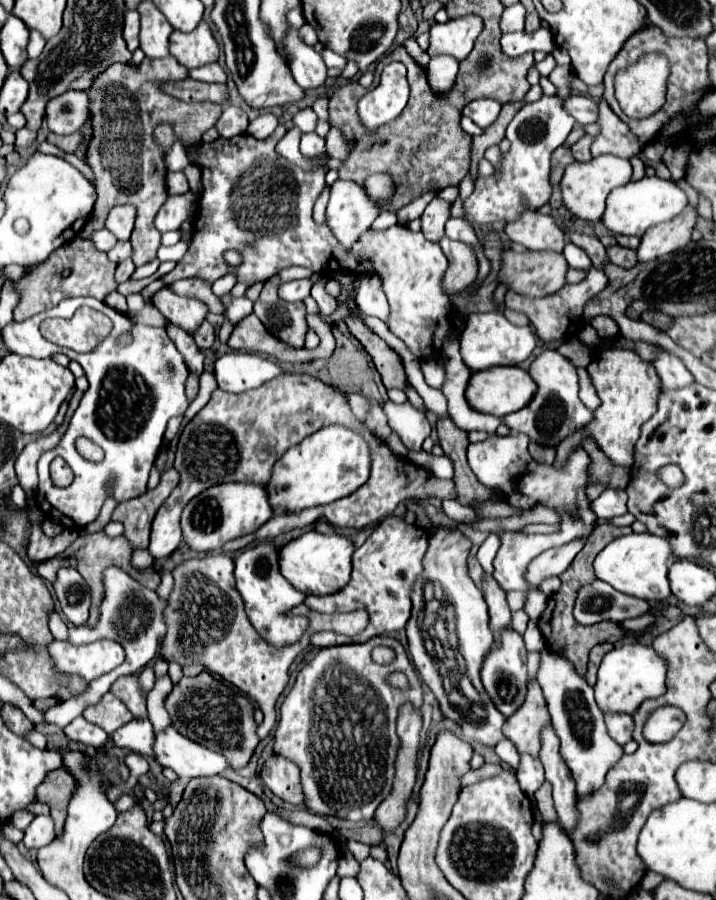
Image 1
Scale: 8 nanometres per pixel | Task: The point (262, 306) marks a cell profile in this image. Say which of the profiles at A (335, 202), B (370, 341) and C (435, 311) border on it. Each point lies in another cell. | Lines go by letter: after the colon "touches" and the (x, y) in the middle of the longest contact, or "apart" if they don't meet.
A: apart
B: apart
C: touches (270, 277)

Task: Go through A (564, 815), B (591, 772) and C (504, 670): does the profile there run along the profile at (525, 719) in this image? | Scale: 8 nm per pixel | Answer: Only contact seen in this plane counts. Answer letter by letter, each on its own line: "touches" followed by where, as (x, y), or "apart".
A: touches (539, 739)
B: touches (544, 698)
C: touches (523, 700)

